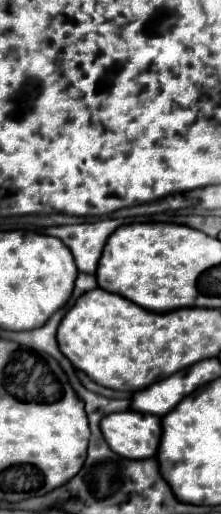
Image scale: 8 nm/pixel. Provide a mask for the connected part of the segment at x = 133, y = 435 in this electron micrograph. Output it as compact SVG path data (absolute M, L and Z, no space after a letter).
M133 410L115 412L115 414L107 414L101 420L101 432L103 432L109 448L115 454L127 456L129 460L153 458L157 454L159 440L161 440L161 418L159 416L143 416L141 412L133 412Z

